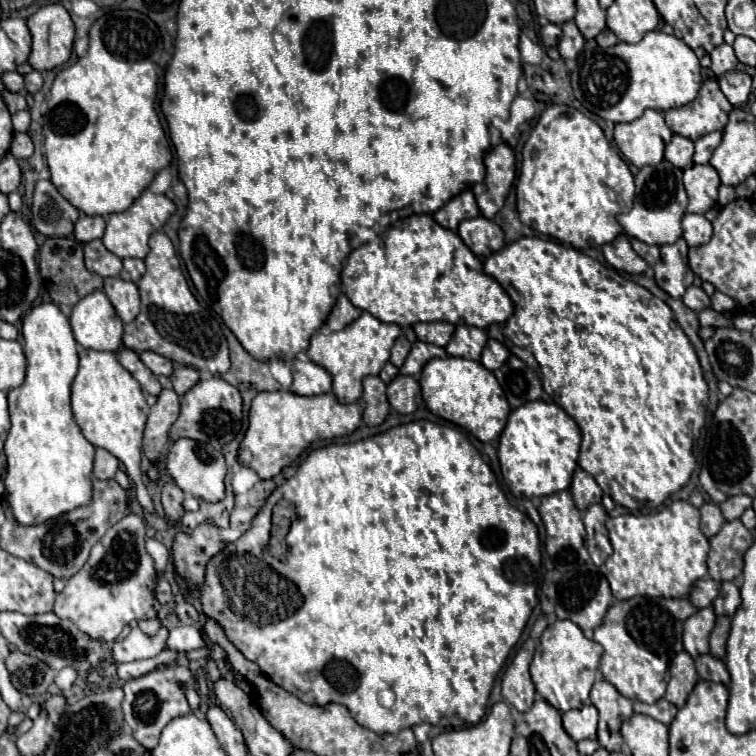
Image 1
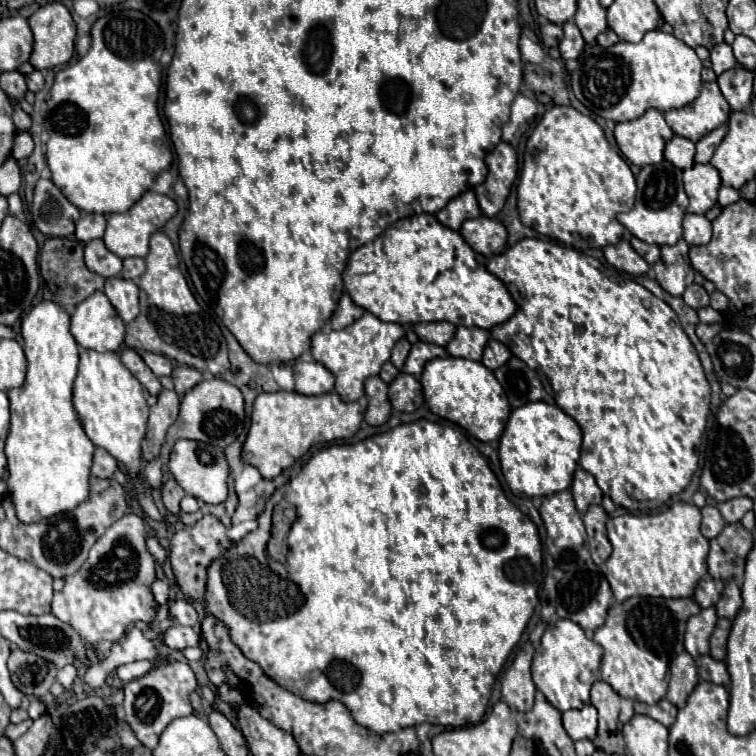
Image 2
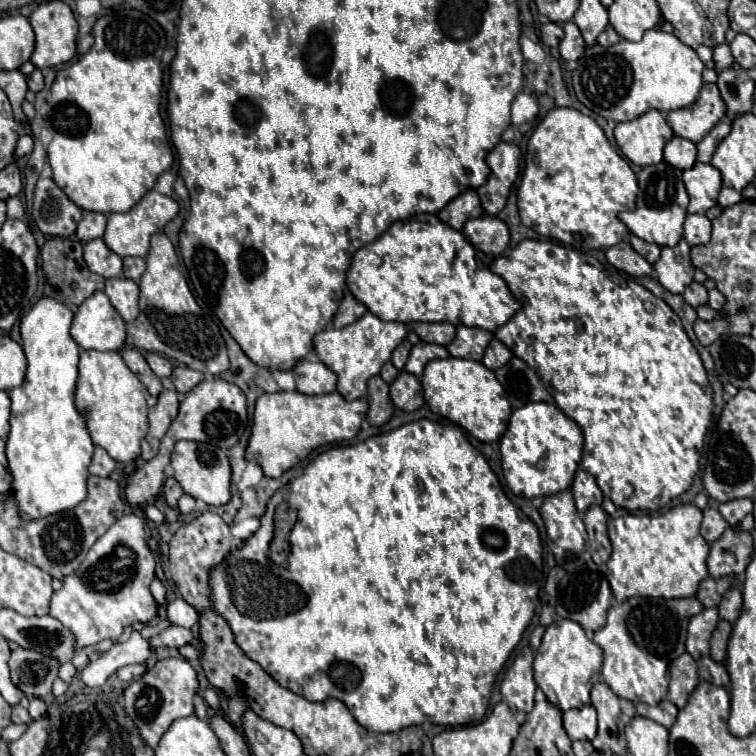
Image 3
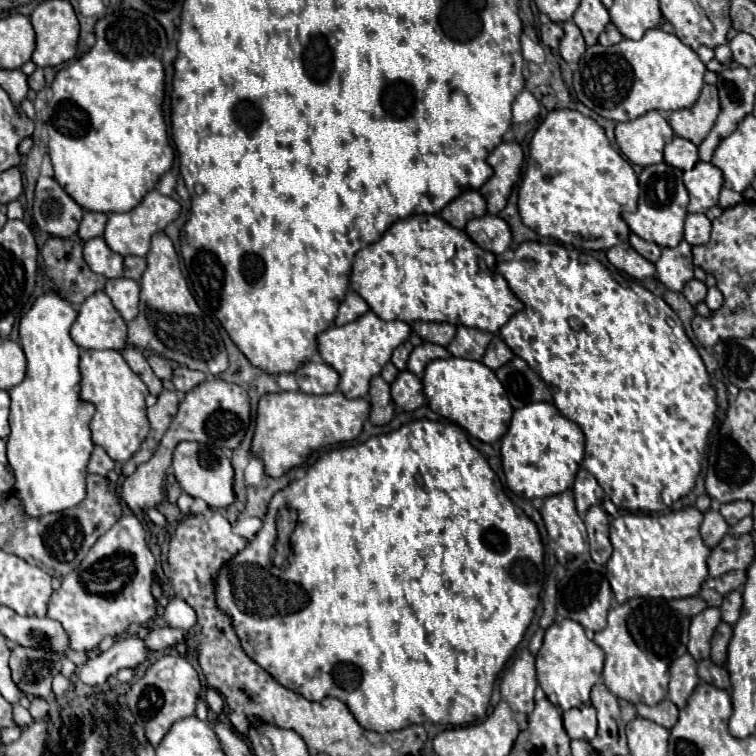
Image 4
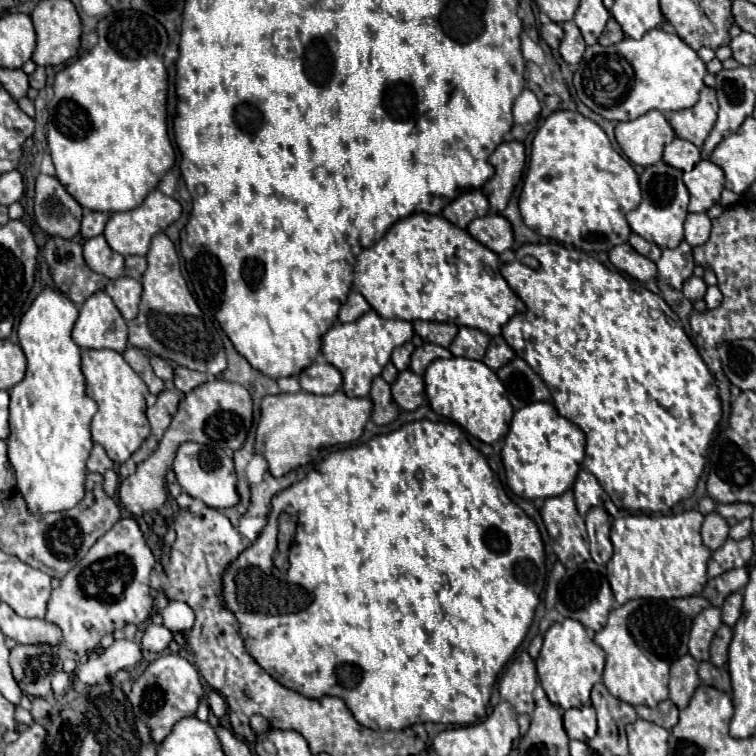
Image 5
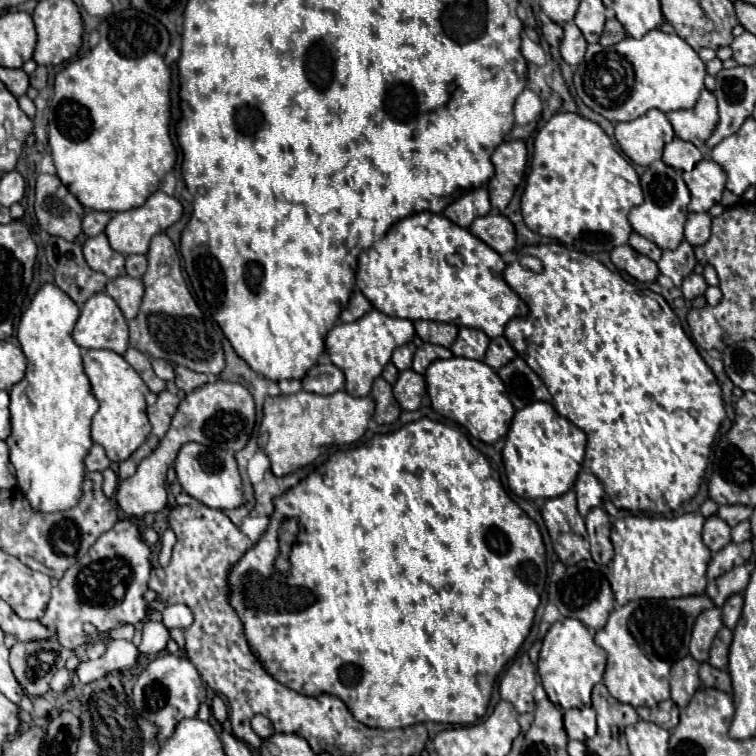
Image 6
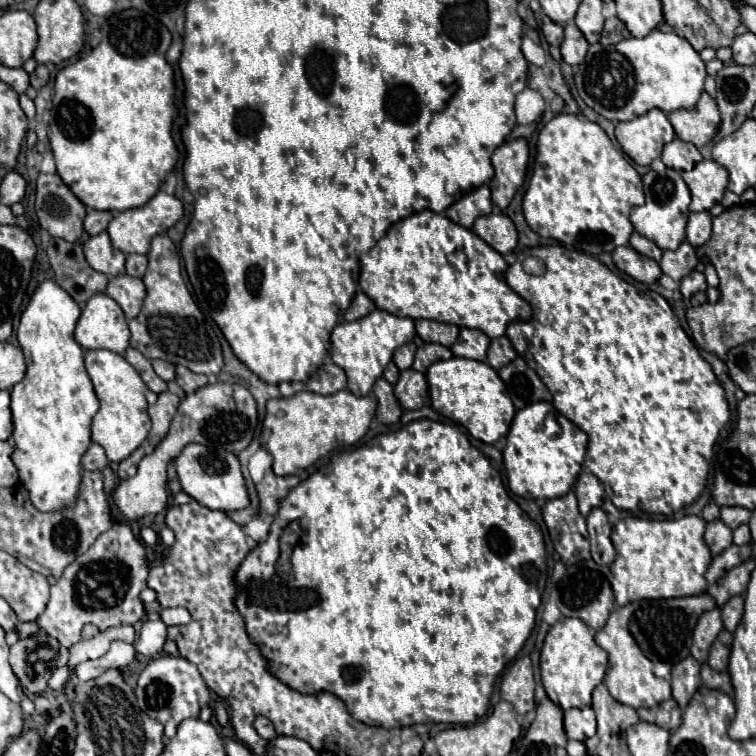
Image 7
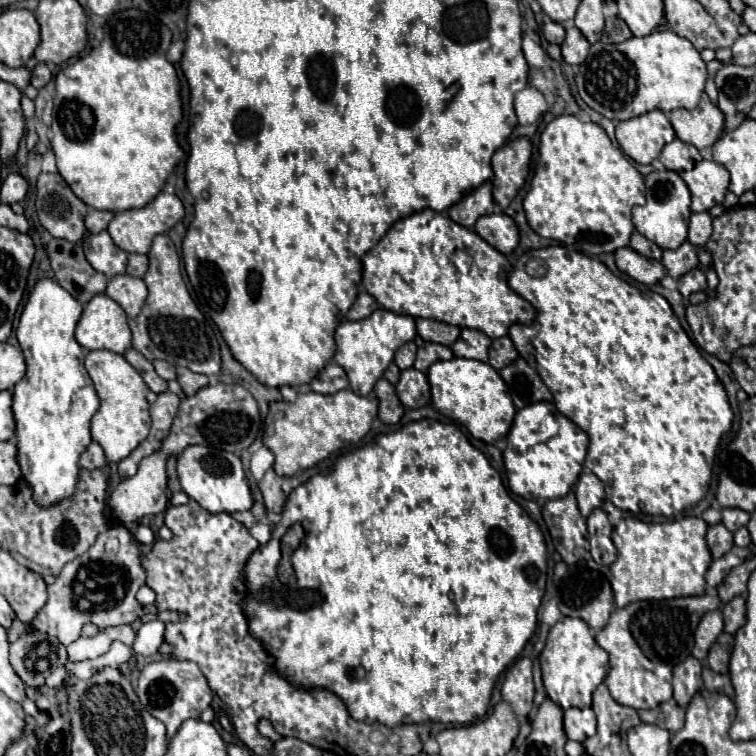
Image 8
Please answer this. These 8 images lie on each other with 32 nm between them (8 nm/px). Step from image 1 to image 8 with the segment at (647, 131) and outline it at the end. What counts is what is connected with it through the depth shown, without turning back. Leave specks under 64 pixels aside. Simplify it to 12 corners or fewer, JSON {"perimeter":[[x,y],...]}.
{"perimeter":[[660,110],[616,126],[620,148],[652,164],[675,132]]}

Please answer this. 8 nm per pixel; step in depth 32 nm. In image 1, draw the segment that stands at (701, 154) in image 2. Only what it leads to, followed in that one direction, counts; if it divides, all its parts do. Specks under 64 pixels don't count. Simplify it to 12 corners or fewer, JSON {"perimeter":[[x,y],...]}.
{"perimeter":[[710,132],[694,142],[694,164],[708,164],[722,132]]}

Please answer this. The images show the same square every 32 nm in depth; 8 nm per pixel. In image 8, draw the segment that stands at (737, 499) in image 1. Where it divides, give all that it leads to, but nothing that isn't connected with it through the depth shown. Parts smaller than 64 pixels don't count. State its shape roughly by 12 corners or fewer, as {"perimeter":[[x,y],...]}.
{"perimeter":[[724,508],[722,524],[732,532],[746,526],[750,514],[740,508]]}

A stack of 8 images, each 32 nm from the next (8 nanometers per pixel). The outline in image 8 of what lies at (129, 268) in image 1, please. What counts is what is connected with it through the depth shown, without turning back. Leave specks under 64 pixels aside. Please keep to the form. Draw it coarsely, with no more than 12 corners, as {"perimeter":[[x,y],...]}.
{"perimeter":[[144,254],[128,256],[130,276],[142,278],[148,268],[148,258]]}

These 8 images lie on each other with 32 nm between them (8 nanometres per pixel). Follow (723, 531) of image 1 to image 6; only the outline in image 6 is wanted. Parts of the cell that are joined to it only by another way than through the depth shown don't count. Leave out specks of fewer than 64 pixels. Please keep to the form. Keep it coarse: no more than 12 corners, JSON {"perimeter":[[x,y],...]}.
{"perimeter":[[728,542],[712,556],[708,580],[722,576],[752,556],[752,542]]}

